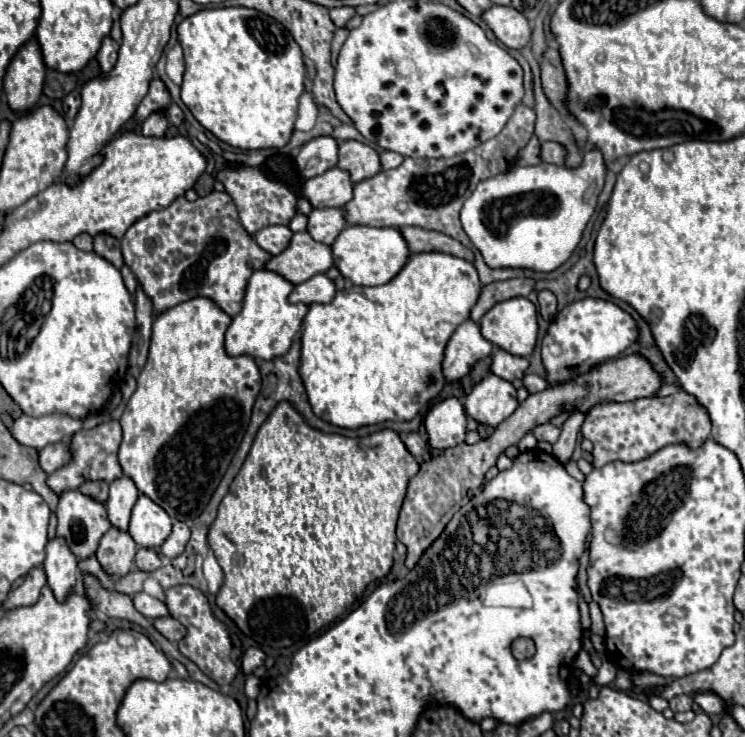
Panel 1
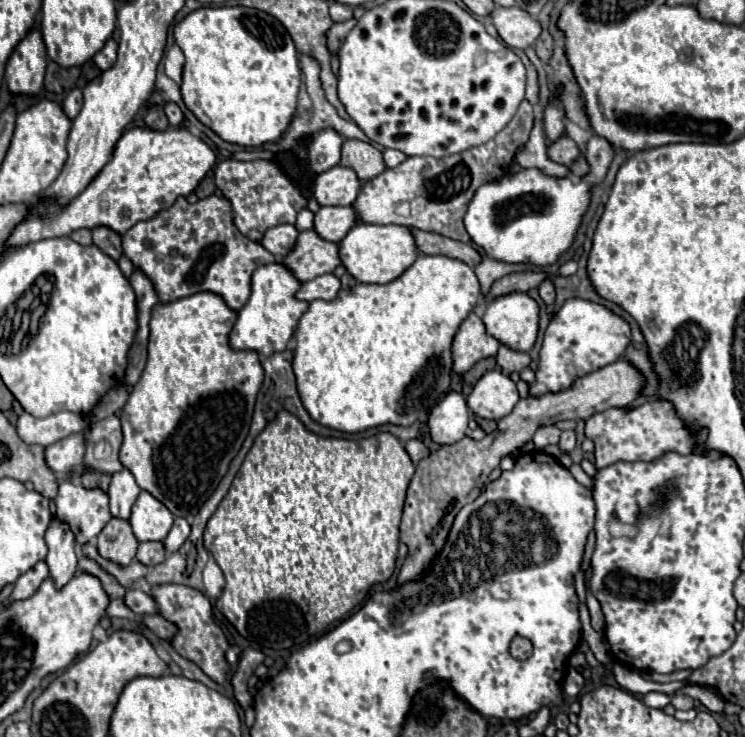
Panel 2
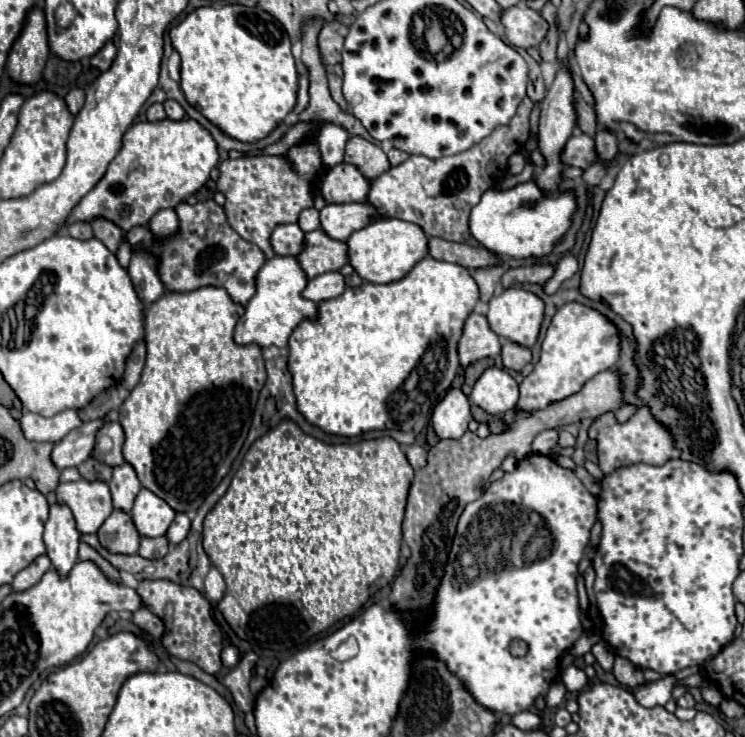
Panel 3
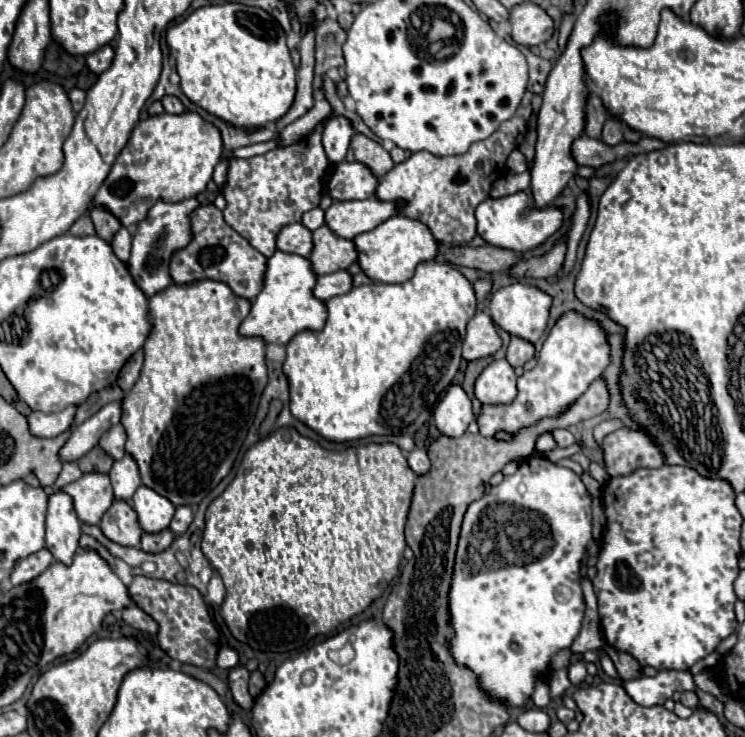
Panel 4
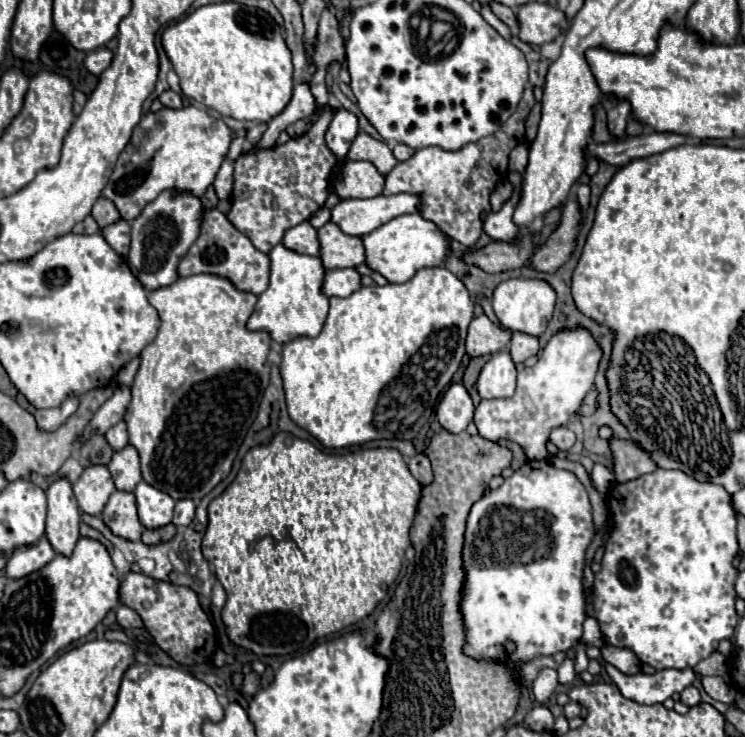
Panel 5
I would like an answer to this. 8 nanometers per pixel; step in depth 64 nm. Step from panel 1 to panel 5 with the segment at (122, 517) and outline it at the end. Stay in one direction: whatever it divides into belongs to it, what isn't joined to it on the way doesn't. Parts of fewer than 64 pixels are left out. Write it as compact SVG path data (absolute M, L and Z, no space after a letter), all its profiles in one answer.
M126 446L120 452L114 452L112 462L108 464L108 470L112 474L116 490L122 490L122 492L134 492L136 484L142 480L138 452L132 446Z

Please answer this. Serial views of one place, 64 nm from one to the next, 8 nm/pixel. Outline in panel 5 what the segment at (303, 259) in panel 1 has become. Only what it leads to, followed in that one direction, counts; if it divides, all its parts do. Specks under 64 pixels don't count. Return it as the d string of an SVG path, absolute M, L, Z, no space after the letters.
M328 222L318 230L320 240L320 260L324 270L354 268L364 262L364 246L358 236L344 234L336 224Z

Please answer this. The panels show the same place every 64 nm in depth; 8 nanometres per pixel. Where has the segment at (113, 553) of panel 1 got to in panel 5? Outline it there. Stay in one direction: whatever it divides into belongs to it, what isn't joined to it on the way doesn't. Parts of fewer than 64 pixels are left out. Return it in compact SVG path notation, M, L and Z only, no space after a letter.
M114 492L100 516L104 520L104 524L108 524L108 528L112 530L112 534L124 538L124 540L132 540L138 542L140 534L142 534L142 524L138 520L138 512L136 512L136 502L134 502L134 494L128 492Z

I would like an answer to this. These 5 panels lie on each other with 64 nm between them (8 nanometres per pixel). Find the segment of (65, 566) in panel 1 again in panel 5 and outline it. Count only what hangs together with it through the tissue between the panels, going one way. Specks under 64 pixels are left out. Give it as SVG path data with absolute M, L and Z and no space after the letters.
M58 480L46 490L48 518L46 536L56 554L72 556L76 540L80 538L80 512L68 480Z

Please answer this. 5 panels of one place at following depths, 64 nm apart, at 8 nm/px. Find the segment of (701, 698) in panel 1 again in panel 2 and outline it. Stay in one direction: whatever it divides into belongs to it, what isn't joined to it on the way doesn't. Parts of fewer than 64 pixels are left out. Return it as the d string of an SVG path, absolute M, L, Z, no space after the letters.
M687 685L679 689L676 694L686 694L692 696L694 700L700 700L700 704L710 712L724 712L724 700L714 688Z

